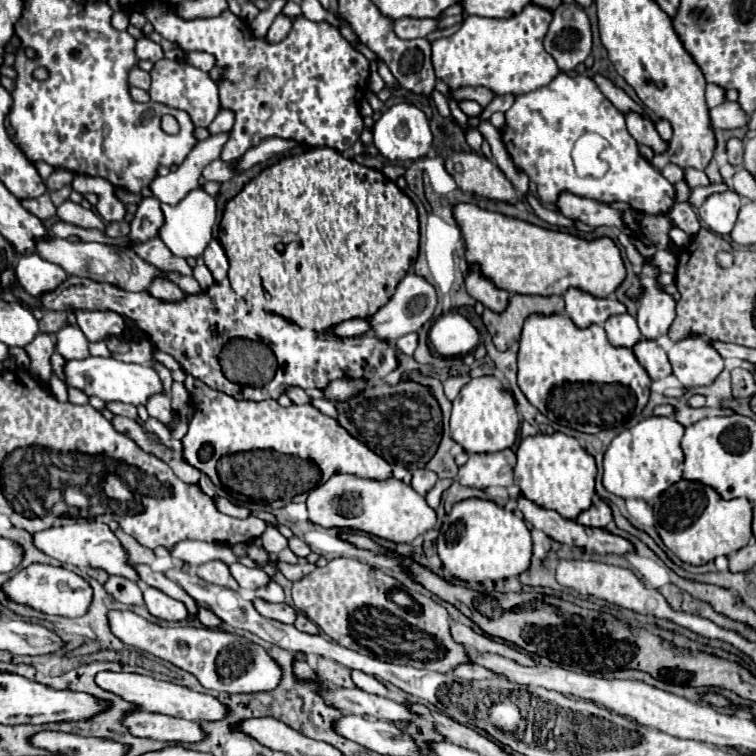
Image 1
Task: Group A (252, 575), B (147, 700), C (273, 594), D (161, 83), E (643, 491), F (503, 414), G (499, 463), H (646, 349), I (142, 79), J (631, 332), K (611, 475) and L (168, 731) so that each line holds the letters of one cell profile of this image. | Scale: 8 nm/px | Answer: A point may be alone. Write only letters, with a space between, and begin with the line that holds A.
A
B
C
D
E K
F
G
H
I
J
L

